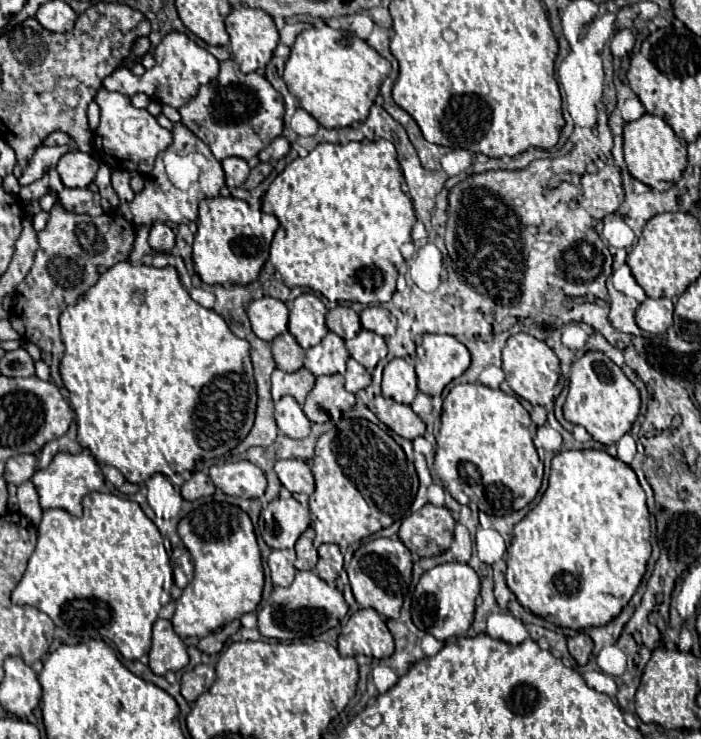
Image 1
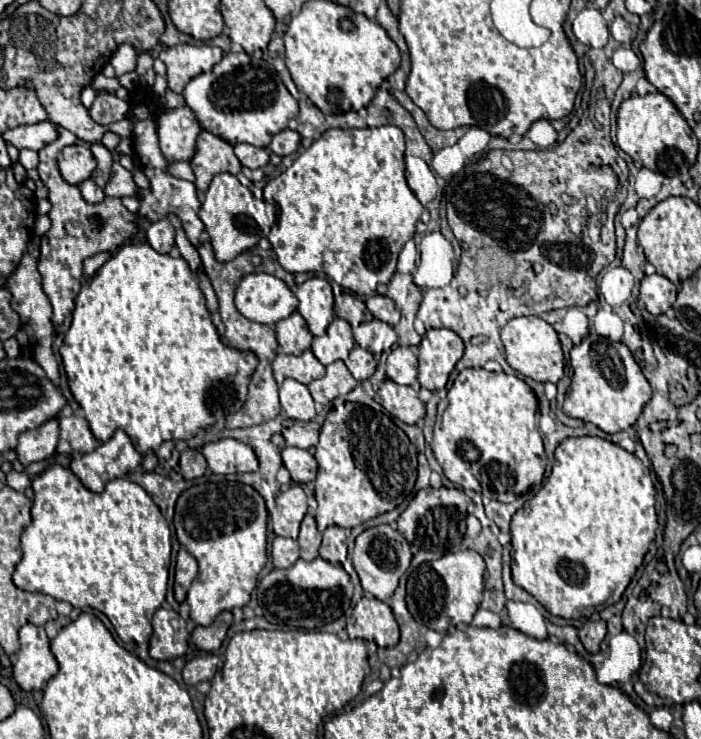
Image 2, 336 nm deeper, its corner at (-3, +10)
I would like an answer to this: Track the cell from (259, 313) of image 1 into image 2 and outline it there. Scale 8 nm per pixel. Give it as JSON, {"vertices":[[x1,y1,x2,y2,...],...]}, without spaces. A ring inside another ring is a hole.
{"vertices":[[247,274,235,292,237,310,259,324,273,326,297,310,297,298,287,284,269,274]]}

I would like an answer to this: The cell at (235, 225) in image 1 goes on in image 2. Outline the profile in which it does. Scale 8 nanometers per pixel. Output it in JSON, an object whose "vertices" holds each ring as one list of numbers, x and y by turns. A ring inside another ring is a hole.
{"vertices":[[217,174,211,180,209,190,205,192,205,200,199,210,199,218,207,228,215,258,219,262,229,262,229,260,237,258,241,252,255,248,259,244,259,240,269,234,269,228,271,228,265,206,257,206,257,200,251,194,251,190,245,188,233,174],[255,216,263,216,263,220,265,220,263,228,257,224]]}

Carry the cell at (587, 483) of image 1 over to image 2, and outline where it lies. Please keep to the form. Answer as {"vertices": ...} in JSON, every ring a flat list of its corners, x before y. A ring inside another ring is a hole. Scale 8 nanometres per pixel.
{"vertices":[[567,438,555,450,551,476,541,490,513,514,513,582,535,596,553,616,589,618,623,596,635,570,643,564,647,548,655,540,655,532,655,488,651,476,643,470,641,460,603,438]]}

